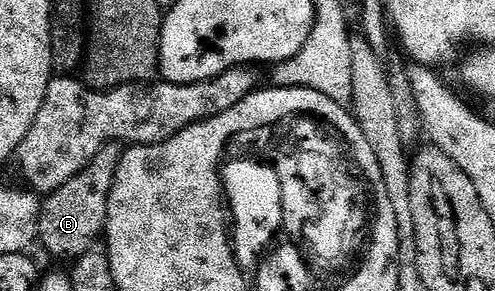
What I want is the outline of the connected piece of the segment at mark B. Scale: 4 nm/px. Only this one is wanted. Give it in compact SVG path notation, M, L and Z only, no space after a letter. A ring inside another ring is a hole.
M105 144L97 153L97 157L93 157L93 161L89 161L89 165L85 165L85 169L77 173L77 177L65 181L61 189L42 200L37 239L40 244L43 242L43 247L49 254L56 255L59 259L74 261L100 242L107 226L109 197L123 152L124 148L120 144Z

